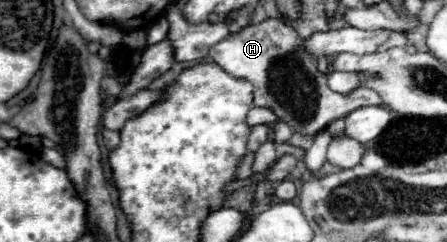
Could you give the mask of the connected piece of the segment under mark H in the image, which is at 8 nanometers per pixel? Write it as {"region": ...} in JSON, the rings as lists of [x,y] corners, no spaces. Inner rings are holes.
{"region":[[[266,19],[266,21],[258,23],[258,25],[248,25],[248,27],[240,29],[240,31],[236,31],[236,33],[230,33],[226,39],[218,41],[218,45],[210,47],[208,57],[214,63],[218,63],[222,69],[226,69],[230,75],[246,77],[246,79],[252,81],[252,85],[254,85],[254,105],[256,107],[272,109],[290,127],[302,129],[306,135],[316,135],[318,131],[328,127],[338,117],[344,117],[344,115],[348,115],[350,111],[354,111],[354,109],[358,109],[362,105],[384,105],[380,95],[374,93],[374,89],[370,89],[370,87],[360,87],[350,95],[334,93],[326,85],[326,73],[318,71],[316,59],[310,57],[310,53],[306,53],[306,49],[302,49],[302,41],[304,39],[296,33],[296,29],[292,25],[288,25],[284,19]]]}

